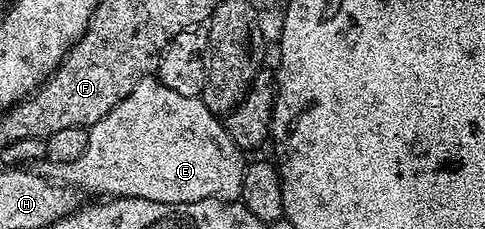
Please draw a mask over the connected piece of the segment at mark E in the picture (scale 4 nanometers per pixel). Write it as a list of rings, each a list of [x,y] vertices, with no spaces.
[[[149,76],[141,80],[134,88],[134,92],[130,92],[130,96],[126,96],[126,100],[119,102],[110,112],[106,112],[106,116],[102,116],[102,120],[98,120],[91,126],[86,140],[86,152],[82,152],[82,156],[78,156],[78,160],[45,165],[46,168],[43,167],[42,173],[45,178],[51,178],[53,182],[62,182],[65,186],[74,186],[85,195],[100,194],[96,196],[107,196],[109,199],[141,198],[162,204],[190,204],[194,200],[206,200],[207,198],[239,199],[245,165],[245,155],[240,147],[234,144],[234,140],[228,134],[227,125],[217,115],[213,114],[210,108],[206,108],[203,97],[182,96],[179,92],[174,92],[174,88],[166,88],[166,84],[162,84],[159,77]]]

